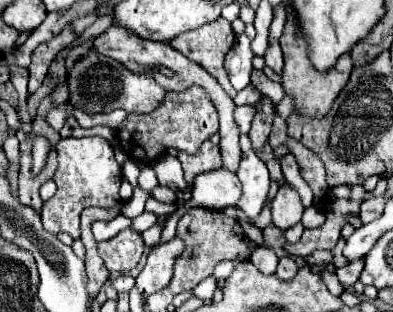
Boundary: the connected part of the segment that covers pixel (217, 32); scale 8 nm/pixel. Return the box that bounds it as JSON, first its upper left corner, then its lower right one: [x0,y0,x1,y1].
[171,17,235,95]

